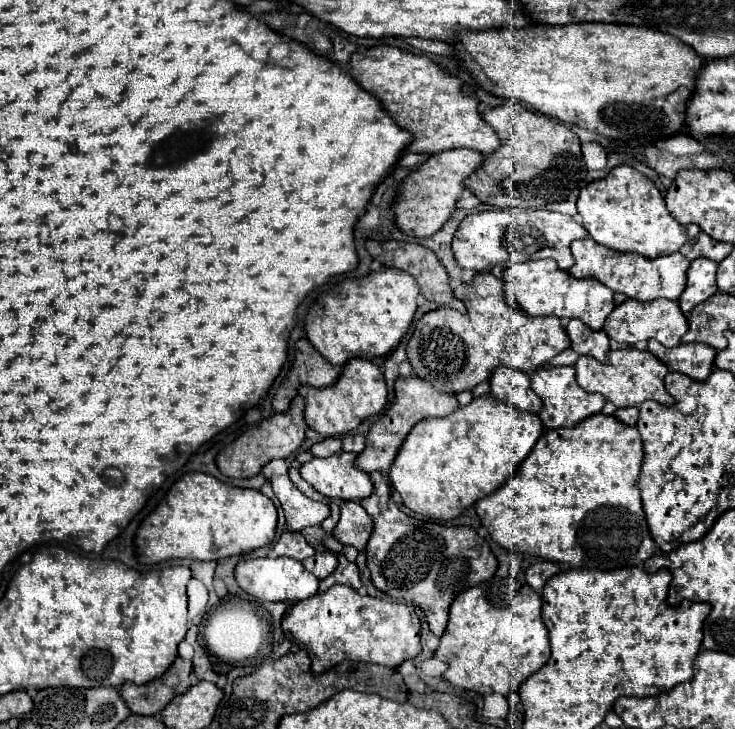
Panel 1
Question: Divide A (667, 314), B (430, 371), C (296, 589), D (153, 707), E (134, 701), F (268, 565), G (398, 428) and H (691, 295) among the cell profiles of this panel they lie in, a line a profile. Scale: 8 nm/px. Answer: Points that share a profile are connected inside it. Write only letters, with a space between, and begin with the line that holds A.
A
B
C F
D E
G
H

